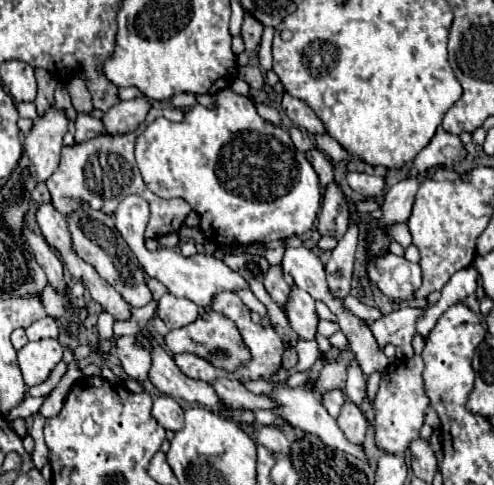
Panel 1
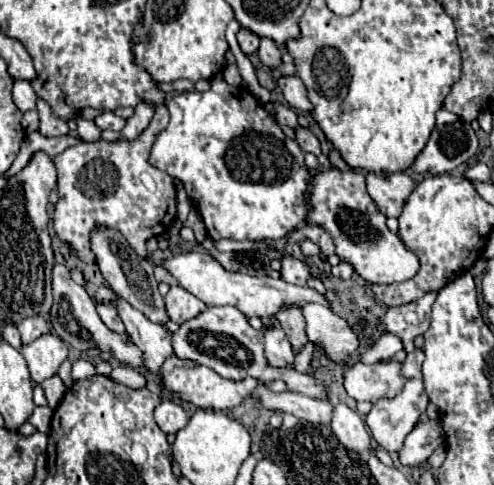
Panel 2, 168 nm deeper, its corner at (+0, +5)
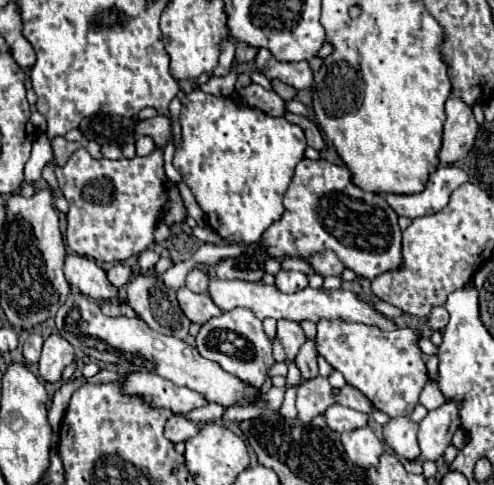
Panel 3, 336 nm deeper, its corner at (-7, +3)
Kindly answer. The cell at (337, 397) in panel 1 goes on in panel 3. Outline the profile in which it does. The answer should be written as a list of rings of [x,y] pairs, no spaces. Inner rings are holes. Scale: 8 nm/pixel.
[[[233,308],[207,320],[195,336],[195,344],[203,358],[217,362],[225,372],[231,372],[233,376],[239,376],[239,380],[247,380],[247,384],[255,384],[257,388],[263,384],[269,368],[275,364],[271,340],[263,330],[261,320],[247,308]]]

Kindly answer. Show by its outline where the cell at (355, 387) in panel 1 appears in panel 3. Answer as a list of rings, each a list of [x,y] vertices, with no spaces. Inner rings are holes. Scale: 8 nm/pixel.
[[[319,320],[315,340],[319,354],[343,374],[349,386],[361,390],[377,410],[389,416],[409,416],[429,380],[417,338],[419,336],[409,328],[383,332],[375,326],[345,320]]]

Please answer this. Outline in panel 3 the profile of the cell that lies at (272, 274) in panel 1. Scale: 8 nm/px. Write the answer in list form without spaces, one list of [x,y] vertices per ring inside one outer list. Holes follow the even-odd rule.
[[[307,338],[305,344],[301,346],[297,358],[295,358],[295,364],[299,366],[301,376],[303,376],[305,380],[317,376],[317,356],[319,356],[319,354],[317,354],[317,344],[315,344],[315,340],[309,340],[309,338]]]

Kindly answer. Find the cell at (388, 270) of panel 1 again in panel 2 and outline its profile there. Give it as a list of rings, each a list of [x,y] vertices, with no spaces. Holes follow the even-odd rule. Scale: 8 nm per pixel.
[[[330,168],[326,172],[318,170],[312,174],[310,182],[308,182],[308,216],[306,222],[310,226],[322,226],[334,240],[336,244],[336,254],[342,262],[348,262],[356,274],[360,274],[366,282],[372,284],[392,284],[392,282],[404,282],[410,280],[416,270],[420,268],[418,258],[400,242],[400,238],[396,234],[392,234],[386,226],[386,216],[380,214],[380,210],[376,208],[376,202],[370,198],[368,190],[366,190],[366,174],[360,170],[348,170],[348,172],[340,172],[336,168]]]

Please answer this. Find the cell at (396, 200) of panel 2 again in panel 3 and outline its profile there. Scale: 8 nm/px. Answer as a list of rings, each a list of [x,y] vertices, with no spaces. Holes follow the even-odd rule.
[[[439,166],[425,188],[417,194],[385,194],[387,204],[397,212],[397,216],[419,218],[425,214],[435,214],[447,206],[449,196],[461,184],[469,182],[469,174],[459,166]]]

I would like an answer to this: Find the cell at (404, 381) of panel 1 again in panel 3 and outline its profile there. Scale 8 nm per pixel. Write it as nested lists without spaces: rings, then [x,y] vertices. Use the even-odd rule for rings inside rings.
[[[397,416],[383,426],[383,436],[385,442],[397,452],[397,456],[405,460],[415,460],[419,456],[417,430],[419,424],[413,422],[409,416]]]

